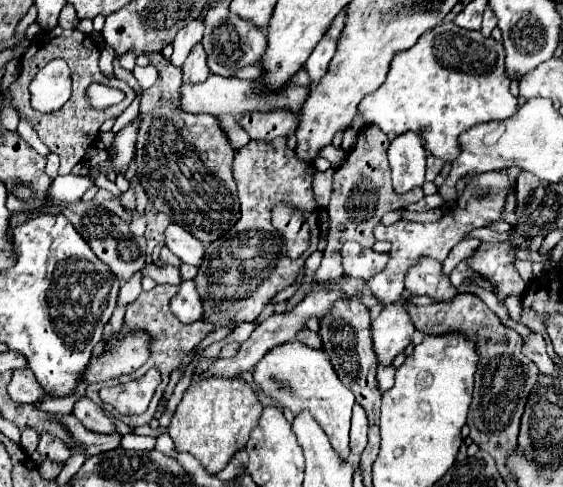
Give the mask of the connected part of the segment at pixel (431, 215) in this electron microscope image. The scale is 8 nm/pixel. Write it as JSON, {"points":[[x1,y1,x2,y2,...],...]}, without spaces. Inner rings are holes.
{"points":[[432,208,426,212,404,212,404,218,412,220,412,222,436,222,442,218,440,208]]}

